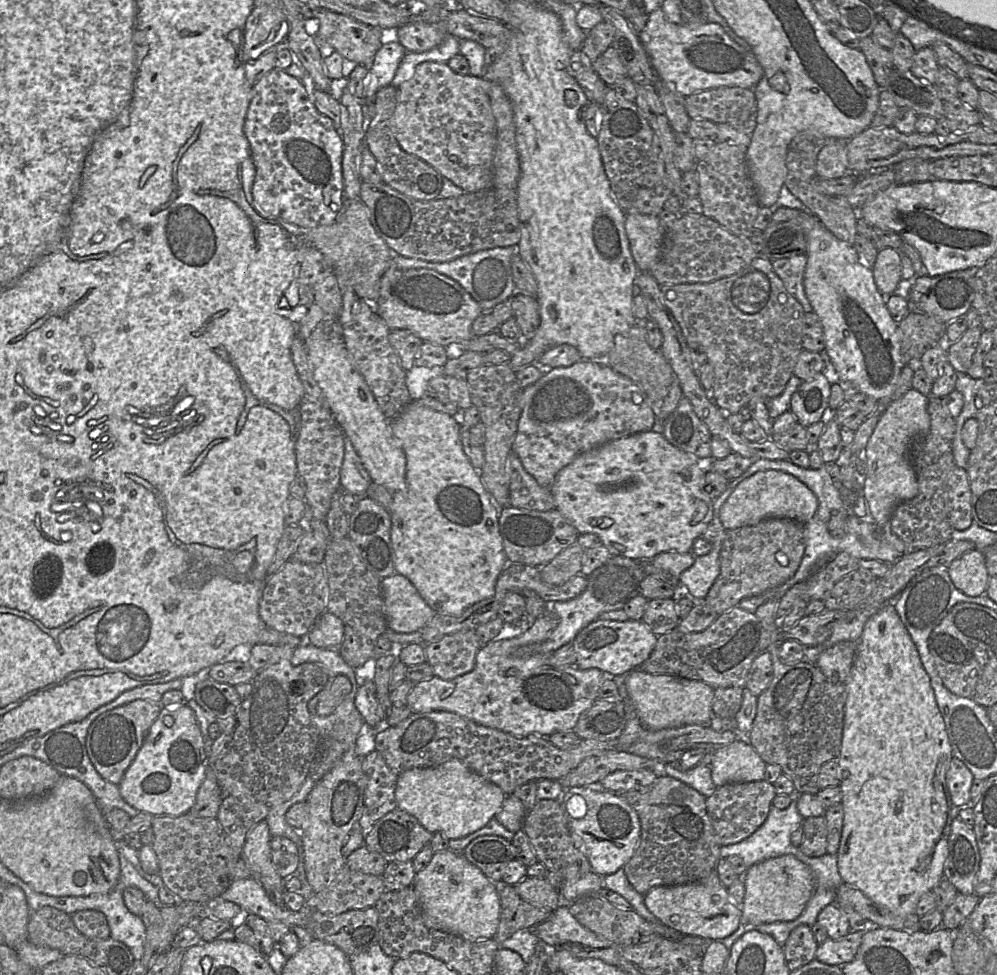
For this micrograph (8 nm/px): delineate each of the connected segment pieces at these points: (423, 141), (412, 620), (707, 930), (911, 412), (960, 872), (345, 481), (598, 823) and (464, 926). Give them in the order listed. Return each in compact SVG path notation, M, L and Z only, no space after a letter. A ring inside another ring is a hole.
M425 61L416 67L413 77L397 88L397 104L392 116L396 141L412 154L436 169L443 178L466 193L493 188L493 157L497 127L492 113L489 88L491 81L471 75L458 75L447 64Z
M395 572L381 579L386 623L398 633L420 631L436 614L412 582Z
M716 869L699 881L676 886L656 886L644 895L644 903L662 924L682 934L698 936L707 941L722 941L742 923L741 908L730 899Z
M911 387L901 398L887 407L867 443L867 472L863 495L870 516L880 527L888 527L897 504L918 494L919 484L910 456L910 447L915 438L926 434L930 429L928 402L929 396Z
M958 817L951 823L948 840L948 857L944 865L944 877L964 895L974 894L974 882L980 865L980 854L973 828Z
M345 437L344 441L344 459L340 472L340 483L343 492L357 497L367 495L367 490L372 483L368 471L348 437Z
M600 782L566 788L557 801L565 812L575 845L588 859L592 871L604 877L623 868L632 858L641 826L636 811L621 795L601 788Z
M461 851L434 852L429 864L415 874L414 889L426 927L441 930L469 941L493 938L500 917L498 884L488 879Z

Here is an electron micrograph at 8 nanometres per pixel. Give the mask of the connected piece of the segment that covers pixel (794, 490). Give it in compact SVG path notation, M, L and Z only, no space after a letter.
M780 470L759 471L739 483L720 509L726 530L755 525L768 518L788 518L806 524L816 513L818 499L804 483Z

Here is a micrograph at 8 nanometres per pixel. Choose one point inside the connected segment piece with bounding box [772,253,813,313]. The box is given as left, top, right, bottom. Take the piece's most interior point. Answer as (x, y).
(790, 270)

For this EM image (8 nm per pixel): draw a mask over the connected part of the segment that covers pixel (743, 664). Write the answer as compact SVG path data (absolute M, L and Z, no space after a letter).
M739 606L720 614L701 632L682 632L674 629L658 636L649 658L638 669L650 674L667 674L696 680L712 688L745 688L753 660L772 644L768 631L755 613Z

